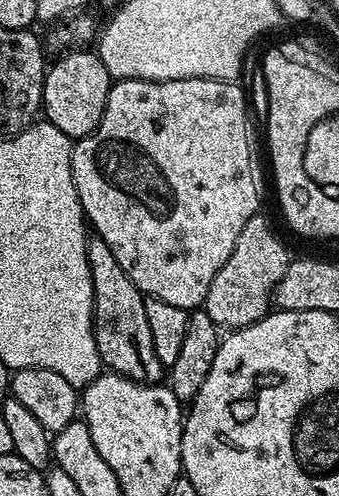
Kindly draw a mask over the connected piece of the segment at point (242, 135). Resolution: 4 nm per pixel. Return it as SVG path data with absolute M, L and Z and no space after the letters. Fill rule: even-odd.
M120 79L111 86L108 93L108 101L104 105L104 117L100 117L100 125L90 135L85 135L83 139L74 143L72 153L72 181L76 185L78 200L82 206L82 214L86 216L93 234L97 238L106 235L104 245L112 249L112 257L120 261L120 269L128 273L128 277L140 289L142 294L160 301L168 301L168 305L176 305L187 309L198 309L206 302L208 285L212 285L212 277L224 269L224 261L232 257L232 249L236 249L236 240L239 239L244 225L253 215L259 214L262 203L262 171L258 168L258 151L254 148L254 127L250 124L250 111L246 108L246 95L238 88L239 84L234 81L224 79L173 79L163 83L154 83L151 79ZM160 169L166 171L170 183L176 189L176 217L170 221L158 221L154 217L142 217L142 213L136 209L134 211L134 191L144 199L142 187L146 183L152 183L154 187L162 185L160 179Z

